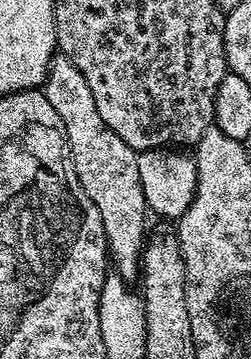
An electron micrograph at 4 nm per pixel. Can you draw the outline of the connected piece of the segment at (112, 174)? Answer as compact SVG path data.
M57 56L50 62L43 93L47 100L51 100L51 108L59 112L59 120L63 120L79 184L83 192L87 192L91 204L99 208L99 216L103 216L105 244L112 269L123 280L136 279L141 269L141 251L147 237L147 207L139 180L138 151L119 140L103 116L99 116L99 108L95 108L95 96L91 96L91 88L87 88L83 72L79 72L79 68L75 68L69 58Z

